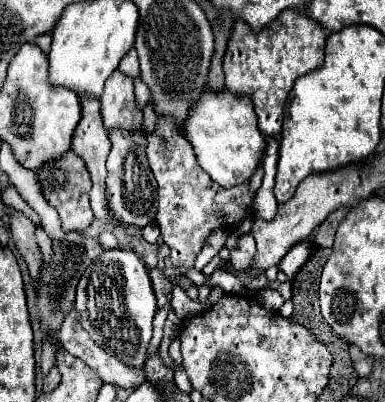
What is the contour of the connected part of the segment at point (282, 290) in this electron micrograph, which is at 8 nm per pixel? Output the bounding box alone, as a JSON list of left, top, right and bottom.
[263,281,292,300]

